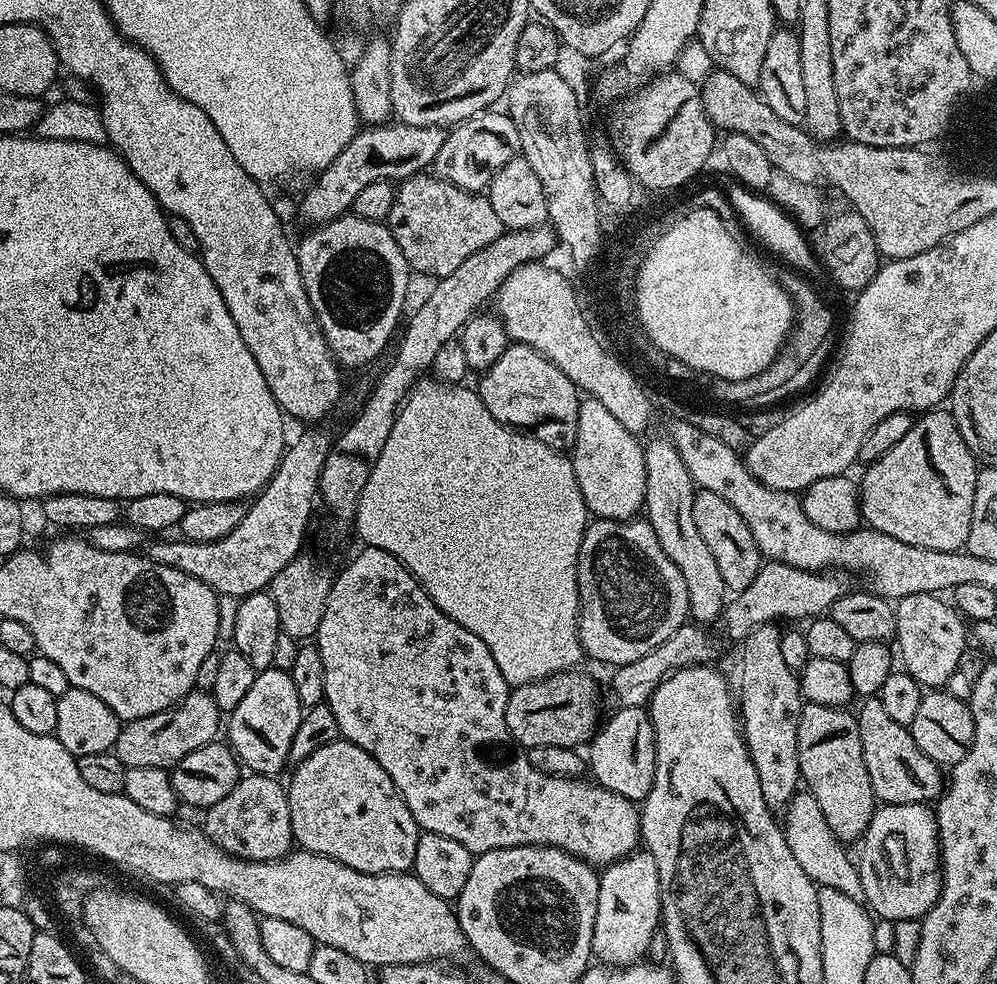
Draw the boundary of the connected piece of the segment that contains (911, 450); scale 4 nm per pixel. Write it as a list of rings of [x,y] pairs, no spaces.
[[[929,410],[917,415],[912,421],[912,429],[891,450],[886,450],[880,460],[867,465],[863,471],[864,477],[858,480],[858,491],[860,514],[867,527],[890,534],[890,538],[898,538],[898,542],[922,546],[926,550],[959,552],[967,545],[978,461],[966,446],[951,411]]]

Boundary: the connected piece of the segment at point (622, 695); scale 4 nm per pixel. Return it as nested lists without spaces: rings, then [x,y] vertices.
[[[686,622],[678,630],[674,630],[674,634],[670,634],[670,638],[666,638],[666,642],[662,642],[662,646],[654,646],[654,650],[650,650],[650,654],[646,654],[642,658],[638,658],[629,664],[619,665],[615,669],[616,672],[612,676],[612,696],[616,699],[614,702],[616,708],[644,708],[651,701],[654,690],[667,676],[678,671],[680,668],[695,668],[703,665],[704,660],[712,652],[712,644],[708,641],[708,636],[703,627],[695,622]]]

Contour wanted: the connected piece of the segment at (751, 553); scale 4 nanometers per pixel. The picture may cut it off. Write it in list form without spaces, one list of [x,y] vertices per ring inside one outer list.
[[[703,490],[697,491],[692,513],[698,534],[702,534],[710,554],[714,554],[714,563],[718,565],[718,574],[722,574],[725,589],[732,594],[746,590],[746,586],[750,586],[758,574],[762,557],[758,542],[754,542],[754,534],[750,534],[750,526],[746,526],[742,514],[738,514],[738,510],[734,510],[726,498]]]

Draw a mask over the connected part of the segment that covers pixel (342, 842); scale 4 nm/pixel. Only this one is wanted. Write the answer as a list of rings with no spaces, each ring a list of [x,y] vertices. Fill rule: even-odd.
[[[337,738],[326,746],[318,746],[310,758],[299,761],[291,772],[292,781],[286,784],[290,826],[293,841],[303,851],[334,858],[334,862],[342,862],[342,866],[350,866],[350,870],[358,870],[362,874],[384,876],[388,872],[412,872],[414,850],[418,850],[422,830],[394,786],[390,774],[378,766],[370,752],[362,750],[362,746],[354,746],[349,740]]]

